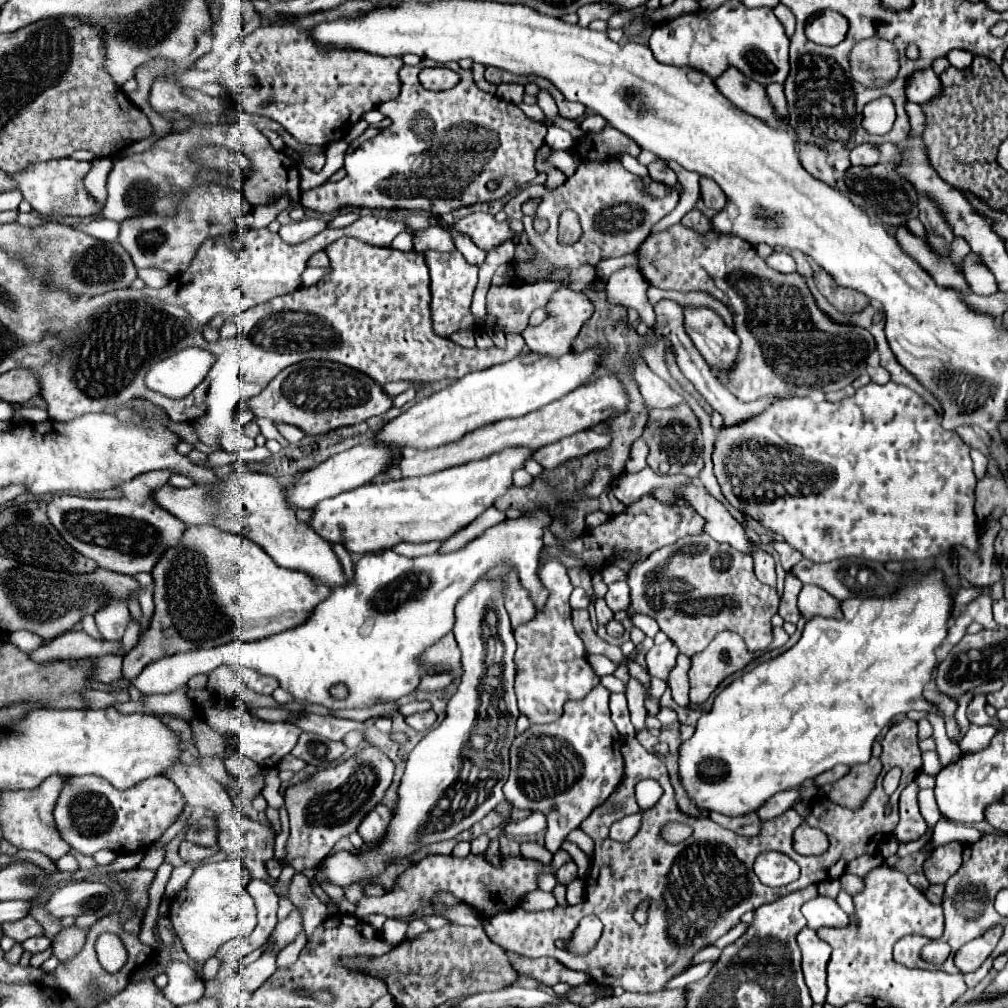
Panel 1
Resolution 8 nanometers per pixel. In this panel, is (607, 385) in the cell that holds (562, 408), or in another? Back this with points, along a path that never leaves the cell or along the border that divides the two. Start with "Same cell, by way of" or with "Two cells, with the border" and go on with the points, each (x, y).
Same cell, by way of (566, 404)

